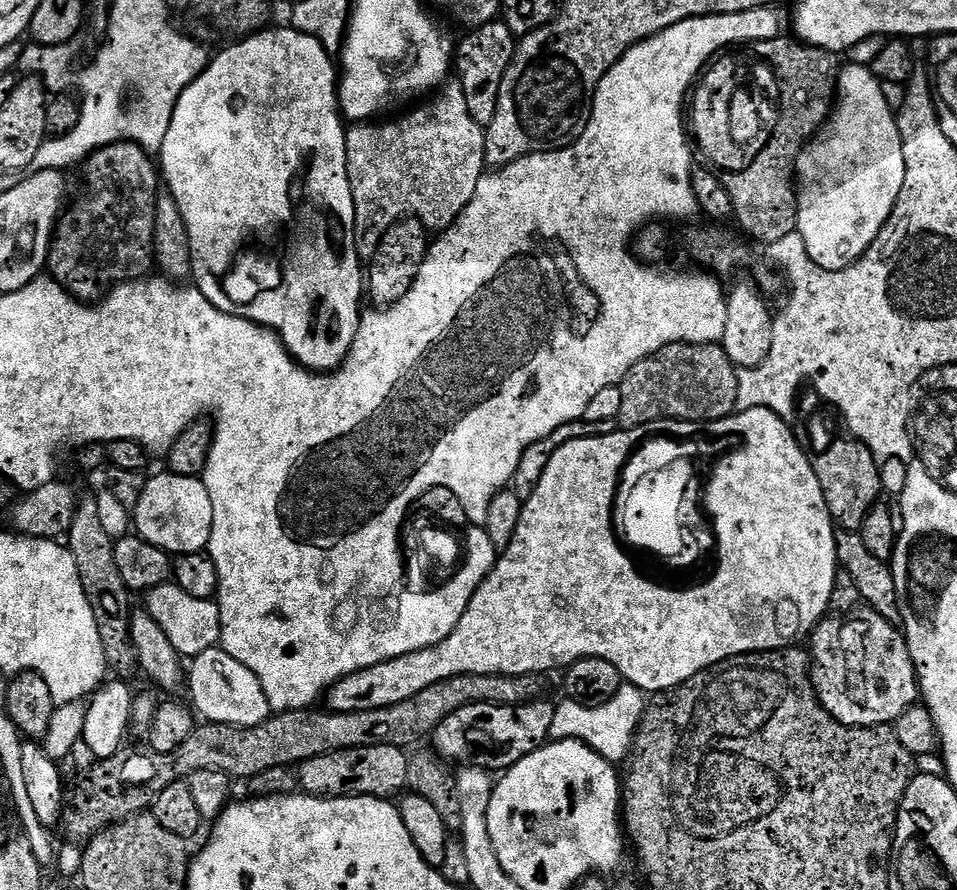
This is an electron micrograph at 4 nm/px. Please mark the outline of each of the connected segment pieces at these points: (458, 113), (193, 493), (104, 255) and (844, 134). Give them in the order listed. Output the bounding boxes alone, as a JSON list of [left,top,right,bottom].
[[347,83,486,261],[134,474,214,554],[47,144,162,302],[796,63,906,272]]

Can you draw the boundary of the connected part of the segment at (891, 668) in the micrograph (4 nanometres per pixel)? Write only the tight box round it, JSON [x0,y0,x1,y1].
[810,606,921,728]

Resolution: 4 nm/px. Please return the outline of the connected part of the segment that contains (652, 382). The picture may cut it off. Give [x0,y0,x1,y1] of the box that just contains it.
[620,344,740,429]

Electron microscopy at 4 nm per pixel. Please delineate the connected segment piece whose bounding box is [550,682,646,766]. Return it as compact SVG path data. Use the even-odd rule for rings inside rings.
M627 682L620 685L618 694L602 706L586 706L577 700L565 699L556 704L554 726L550 726L550 737L553 741L577 740L587 748L593 748L609 764L619 765L619 760L629 759L636 734L640 730L640 721L644 718L646 707L645 693Z

